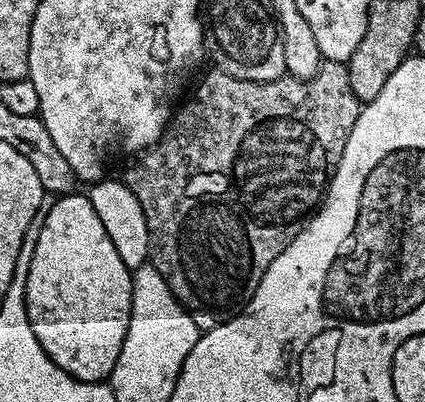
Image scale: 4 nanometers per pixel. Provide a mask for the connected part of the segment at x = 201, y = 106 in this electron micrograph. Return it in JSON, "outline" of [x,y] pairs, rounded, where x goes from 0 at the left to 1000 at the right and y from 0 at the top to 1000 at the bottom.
{"outline":[[[762,152],[734,194],[689,194],[668,189],[640,204],[588,204],[527,184],[522,174],[499,172],[499,184],[478,194],[478,206],[459,224],[459,236],[440,256],[409,276],[374,351],[339,373],[315,396],[318,403],[292,433],[287,450],[299,455],[332,507],[332,527],[341,527],[341,557],[351,567],[353,659],[379,677],[402,734],[431,759],[454,786],[454,806],[473,826],[511,816],[511,806],[529,806],[572,774],[576,756],[605,726],[605,706],[614,706],[614,687],[661,637],[661,627],[704,582],[706,555],[715,550],[758,505],[769,478],[769,455],[798,413],[802,388],[812,378],[812,348],[821,348],[821,328],[831,328],[831,308],[840,308],[840,289],[849,271],[845,241],[831,231],[831,209],[821,209],[821,179],[814,154]]]}

